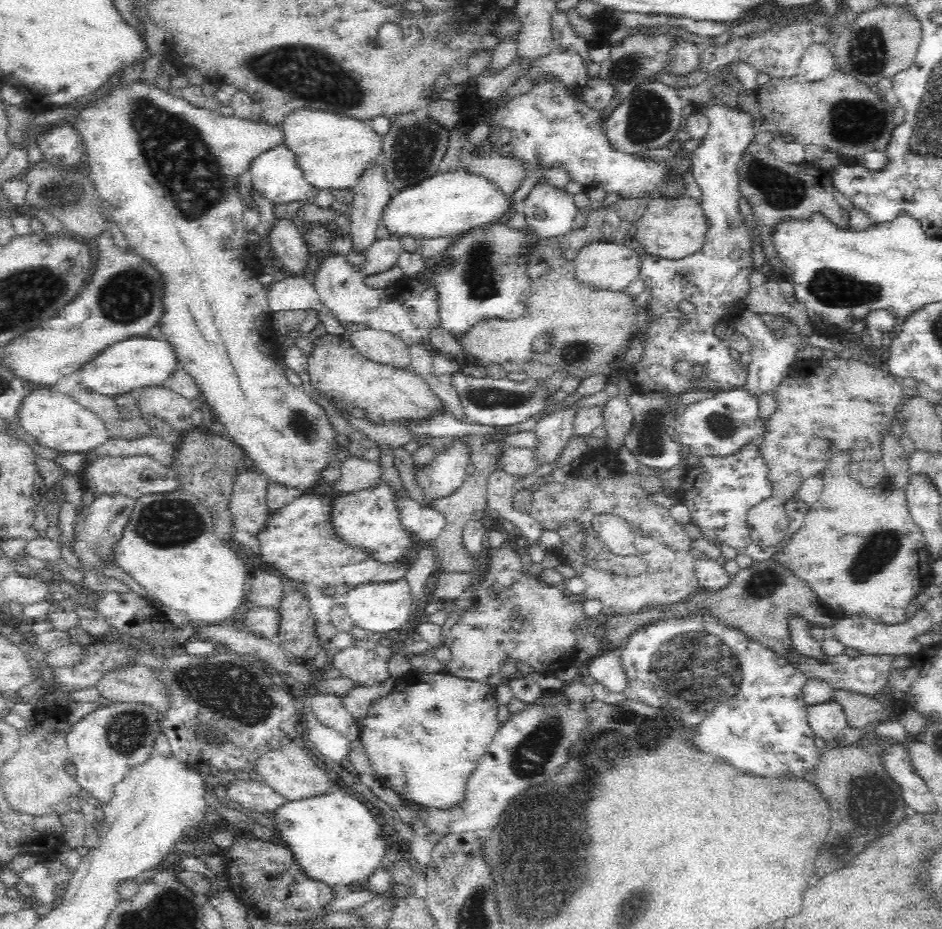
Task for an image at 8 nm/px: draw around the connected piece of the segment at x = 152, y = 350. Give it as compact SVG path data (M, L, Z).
M150 336L128 337L105 346L89 358L78 370L79 386L96 395L115 397L143 386L166 384L169 374L176 368L173 348L160 339Z

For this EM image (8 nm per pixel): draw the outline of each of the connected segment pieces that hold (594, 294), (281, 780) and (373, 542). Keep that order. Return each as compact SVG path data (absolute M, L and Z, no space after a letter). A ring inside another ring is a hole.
M560 258L551 261L551 266L558 267L556 272L562 271L562 286L558 284L558 274L544 273L531 282L532 290L524 314L510 320L500 317L480 319L462 336L456 336L469 365L496 364L507 372L523 372L526 362L536 361L560 370L566 376L580 376L581 380L596 374L617 375L630 340L647 324L645 311L633 312L633 297L625 291L610 292L579 282L571 260ZM540 336L550 338L550 348L546 352L532 349L534 340Z
M298 740L265 752L255 764L254 770L262 776L262 781L276 792L284 795L288 801L307 799L328 792L338 781L330 780L326 773L325 764L319 762L317 757L310 755L302 748Z
M382 480L382 484L374 490L362 490L362 492L342 493L336 495L333 510L333 525L337 534L351 545L368 548L380 561L392 562L402 560L403 556L411 556L419 545L408 530L402 527L400 518L395 511L395 500L388 483Z

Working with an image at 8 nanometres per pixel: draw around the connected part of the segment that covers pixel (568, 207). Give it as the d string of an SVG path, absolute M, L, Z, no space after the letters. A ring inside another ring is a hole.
M541 183L521 206L528 226L542 239L562 236L575 228L577 207L573 196Z

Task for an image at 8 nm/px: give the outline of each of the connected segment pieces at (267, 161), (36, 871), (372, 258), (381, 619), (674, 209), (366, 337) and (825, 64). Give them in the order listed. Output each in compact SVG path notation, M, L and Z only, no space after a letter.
M283 144L266 149L258 156L255 156L249 164L250 173L246 176L249 180L250 190L256 192L258 198L270 200L270 204L290 204L290 202L300 202L310 200L316 194L316 188L308 185L302 171L298 168L295 156Z
M36 862L30 868L19 873L22 881L26 882L32 888L30 905L34 902L40 904L56 905L57 885L54 884L53 874L51 874L44 865Z
M398 236L376 238L372 241L370 248L364 251L365 262L362 272L364 276L384 272L397 265L396 261L403 252L400 241Z
M402 578L394 582L365 583L352 588L340 599L354 624L370 632L400 631L406 628L408 618L412 616L412 606L414 606L414 598L407 580Z
M686 197L678 200L652 199L644 203L633 229L630 242L642 254L680 260L702 248L707 224L700 200Z
M365 328L358 332L348 332L346 340L366 358L378 364L410 369L409 347L390 332Z
M812 44L798 64L798 75L807 82L823 80L836 69L836 59L826 44Z

